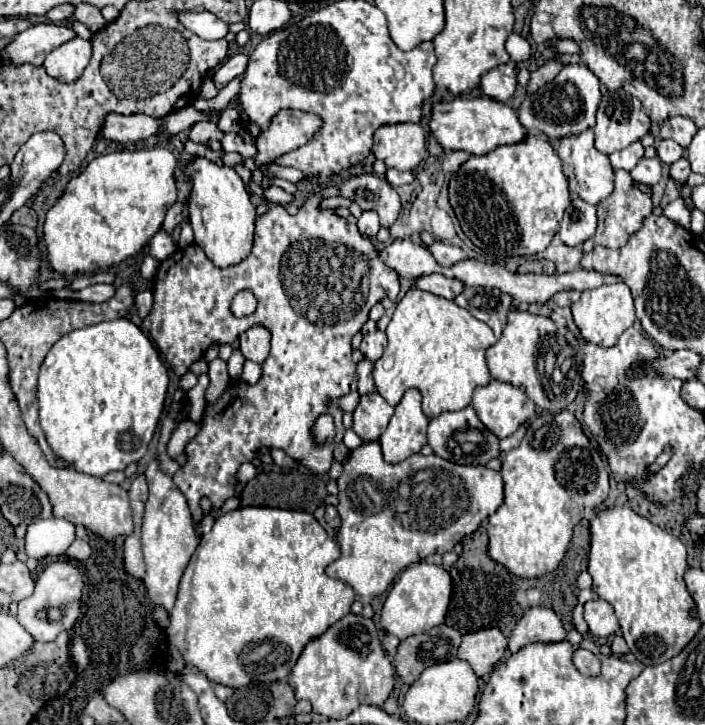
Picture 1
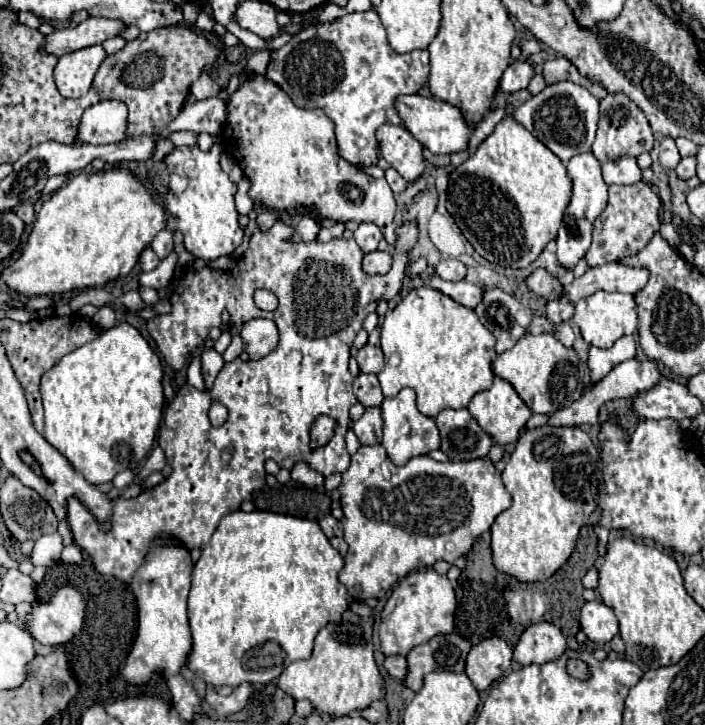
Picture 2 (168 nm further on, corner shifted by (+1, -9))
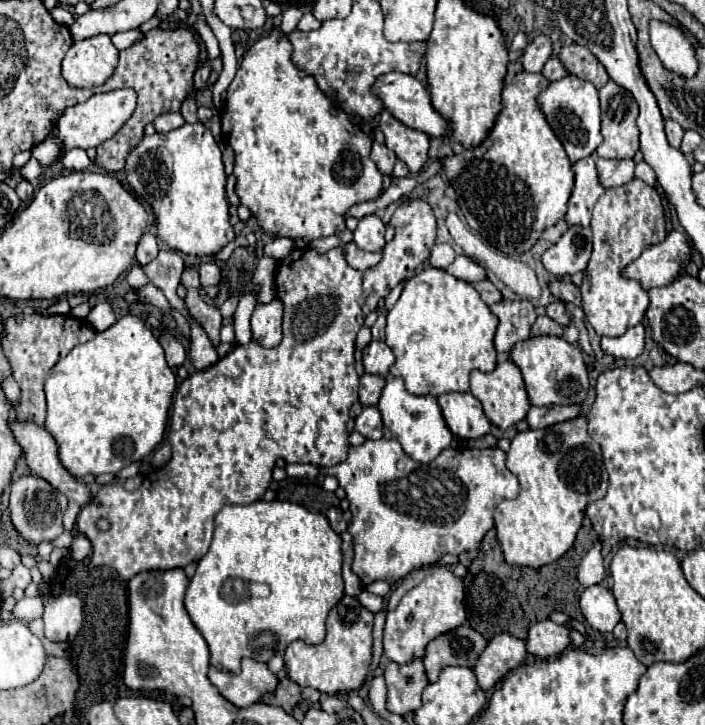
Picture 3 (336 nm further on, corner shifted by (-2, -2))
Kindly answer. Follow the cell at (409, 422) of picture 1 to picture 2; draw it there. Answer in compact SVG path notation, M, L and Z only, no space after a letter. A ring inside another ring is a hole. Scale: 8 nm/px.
M402 389L396 397L384 399L380 405L382 419L384 419L384 439L382 445L388 451L388 457L394 465L404 465L412 457L428 455L440 447L440 435L432 417L426 417L416 407L416 393L412 389Z

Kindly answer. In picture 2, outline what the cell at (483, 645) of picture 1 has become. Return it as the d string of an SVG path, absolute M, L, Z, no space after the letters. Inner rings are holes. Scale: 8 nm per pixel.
M490 637L474 645L466 659L466 675L482 693L494 681L502 679L512 665L512 649L500 637Z

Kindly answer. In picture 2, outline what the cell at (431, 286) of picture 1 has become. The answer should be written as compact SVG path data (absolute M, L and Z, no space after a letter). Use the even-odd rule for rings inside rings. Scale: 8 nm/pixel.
M438 275L432 277L430 287L442 291L444 295L448 295L448 297L452 297L454 301L458 301L458 303L462 303L462 305L466 305L466 307L472 307L472 309L480 303L480 297L482 297L482 293L484 293L484 291L480 289L480 285L474 285L474 283L468 283L468 281L450 283L450 281L440 279Z

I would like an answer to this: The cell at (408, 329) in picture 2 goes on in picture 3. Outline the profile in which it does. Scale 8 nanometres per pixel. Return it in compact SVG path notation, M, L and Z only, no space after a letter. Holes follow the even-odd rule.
M425 266L421 272L411 276L397 300L397 304L387 314L385 342L395 354L395 364L389 374L403 378L405 388L415 396L441 396L447 392L467 392L469 374L473 368L481 372L493 372L497 364L497 352L493 346L495 336L495 314L481 300L481 296L471 288L469 282L449 276L445 270Z

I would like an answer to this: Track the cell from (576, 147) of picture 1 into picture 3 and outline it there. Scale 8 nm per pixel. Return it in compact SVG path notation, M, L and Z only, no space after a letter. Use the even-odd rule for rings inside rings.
M591 154L587 158L581 158L579 162L573 164L575 172L575 188L569 198L569 210L565 214L565 220L569 226L589 226L591 222L591 212L605 188L599 182L597 174L597 156Z

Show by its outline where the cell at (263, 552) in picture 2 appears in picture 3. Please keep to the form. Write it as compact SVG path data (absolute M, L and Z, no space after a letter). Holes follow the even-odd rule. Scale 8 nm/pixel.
M257 500L253 504L247 504L247 506L241 506L241 504L225 504L219 514L215 516L215 532L213 532L213 542L211 542L211 548L209 552L199 560L199 566L197 566L197 572L195 576L191 578L191 584L187 588L187 596L185 596L185 608L193 620L193 624L197 626L197 630L201 632L201 636L205 638L207 646L209 646L209 654L211 654L211 666L217 668L217 670L225 670L225 672L231 672L231 674L239 674L239 662L241 658L251 658L255 662L265 662L269 664L269 660L277 654L277 652L285 652L287 646L295 640L303 640L307 646L315 646L315 644L321 644L323 638L325 638L325 620L327 620L327 614L329 610L343 598L343 578L341 578L341 562L343 562L343 556L341 556L341 538L339 534L333 532L333 528L329 526L327 518L323 514L315 514L315 512L309 512L307 508L299 506L299 504L293 504L293 502L263 502L263 500ZM251 582L259 582L259 584L267 584L269 586L269 594L267 596L251 596L249 594L249 584Z

